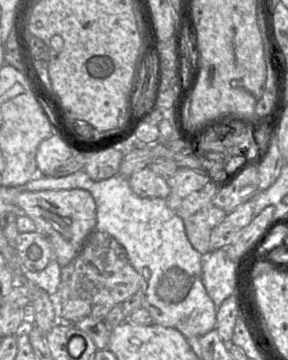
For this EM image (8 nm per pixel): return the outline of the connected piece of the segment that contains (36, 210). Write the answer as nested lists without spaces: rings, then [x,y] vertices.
[[[85,189],[24,191],[18,195],[17,205],[20,212],[34,222],[36,231],[49,240],[53,257],[61,267],[71,265],[86,238],[96,227],[96,203]]]

